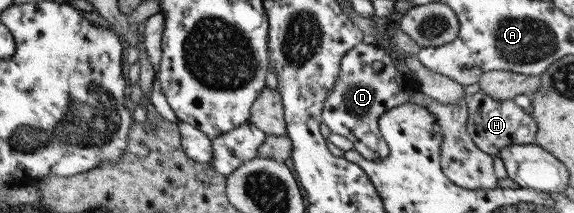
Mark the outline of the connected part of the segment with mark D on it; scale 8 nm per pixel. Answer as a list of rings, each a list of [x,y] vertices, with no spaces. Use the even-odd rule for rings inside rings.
[[[356,44],[343,53],[339,66],[340,71],[332,91],[325,99],[320,119],[331,133],[347,138],[353,144],[353,152],[358,153],[364,160],[385,159],[389,150],[377,129],[377,119],[390,108],[401,105],[399,94],[405,90],[405,86],[415,86],[417,82],[394,68],[387,52],[376,44]],[[373,62],[381,62],[379,72],[373,70]]]

